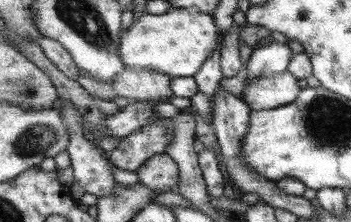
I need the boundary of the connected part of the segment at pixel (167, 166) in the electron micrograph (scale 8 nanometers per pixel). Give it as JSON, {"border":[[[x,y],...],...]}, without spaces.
{"border":[[[167,153],[154,154],[139,167],[136,174],[139,183],[159,189],[159,192],[171,191],[173,185],[180,183],[177,164]]]}

